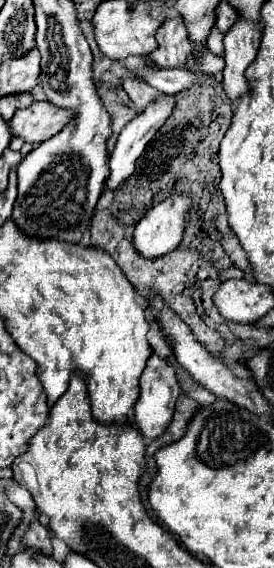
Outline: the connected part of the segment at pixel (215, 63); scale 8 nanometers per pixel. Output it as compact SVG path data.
M205 48L205 52L199 52L195 58L193 56L189 56L189 60L187 60L187 68L197 68L197 70L201 70L201 72L205 72L205 74L217 74L217 72L221 72L223 68L225 68L225 60L221 58L221 56L215 56L215 54L211 54L207 48Z

